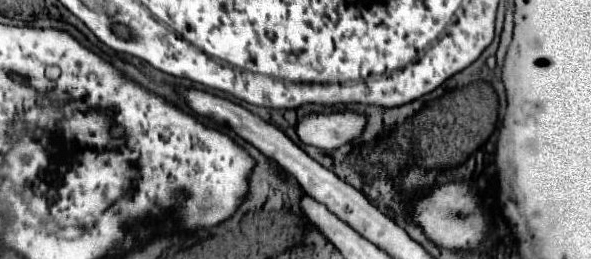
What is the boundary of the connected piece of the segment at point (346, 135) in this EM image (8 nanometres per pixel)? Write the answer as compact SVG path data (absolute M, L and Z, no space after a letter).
M311 113L297 125L297 135L307 145L319 149L337 149L339 145L357 141L363 133L365 117L359 113Z

